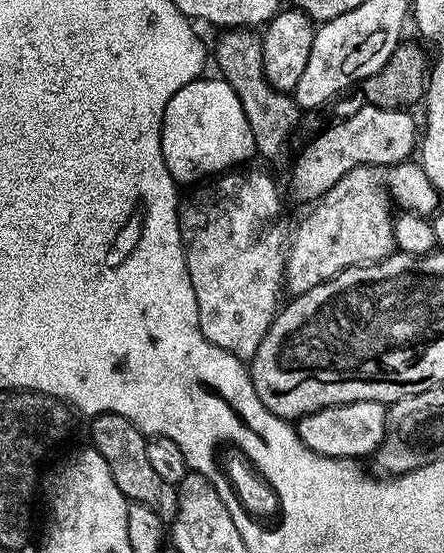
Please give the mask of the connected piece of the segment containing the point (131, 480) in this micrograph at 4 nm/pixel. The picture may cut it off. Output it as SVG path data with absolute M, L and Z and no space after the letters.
M100 413L89 418L90 441L89 444L108 463L108 471L112 471L112 479L116 479L116 487L120 487L122 494L126 496L127 502L149 507L155 515L167 523L173 522L178 510L177 488L164 479L151 466L146 450L147 434L141 433L139 429L124 415L115 413Z

